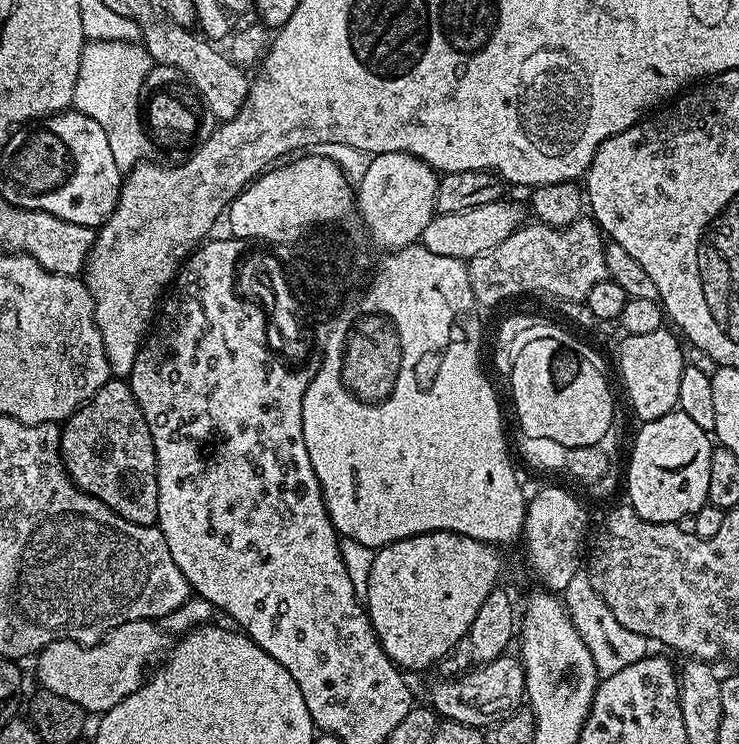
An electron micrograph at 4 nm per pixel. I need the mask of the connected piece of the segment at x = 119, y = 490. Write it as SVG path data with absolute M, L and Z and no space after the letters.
M120 378L108 379L93 396L89 396L88 399L81 404L80 409L77 410L74 415L68 417L60 433L60 457L64 459L64 469L68 471L73 482L78 488L81 488L82 491L90 493L94 498L98 498L103 504L110 506L110 510L114 510L119 516L126 518L130 522L134 522L135 524L156 524L156 519L158 518L158 474L156 473L154 438L150 434L150 426L146 422L146 418L134 398L131 383L125 382Z

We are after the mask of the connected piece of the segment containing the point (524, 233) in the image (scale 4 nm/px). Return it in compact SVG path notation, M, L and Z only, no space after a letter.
M579 218L568 227L552 227L548 224L532 222L532 225L521 226L490 250L473 256L467 261L470 286L474 290L477 305L500 304L511 296L520 296L523 292L545 292L548 296L557 296L560 300L587 301L590 290L598 282L609 279L606 262L606 237L600 231L600 225L591 218Z

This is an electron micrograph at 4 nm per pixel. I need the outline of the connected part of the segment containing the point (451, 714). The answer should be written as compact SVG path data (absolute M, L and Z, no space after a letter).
M512 654L499 656L489 664L480 664L455 678L440 678L437 681L432 688L431 707L445 721L471 728L491 728L493 724L510 718L510 714L514 714L526 700L524 665Z

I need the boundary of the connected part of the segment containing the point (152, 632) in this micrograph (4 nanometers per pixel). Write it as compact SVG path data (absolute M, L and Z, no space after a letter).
M135 620L126 622L122 626L112 629L103 640L95 644L79 644L76 640L59 639L53 640L45 648L41 648L36 660L36 676L41 680L43 687L54 694L62 694L70 698L85 713L103 714L111 710L115 704L122 702L134 690L138 690L146 679L144 667L148 664L148 659L163 646L166 640L165 633L153 621Z

